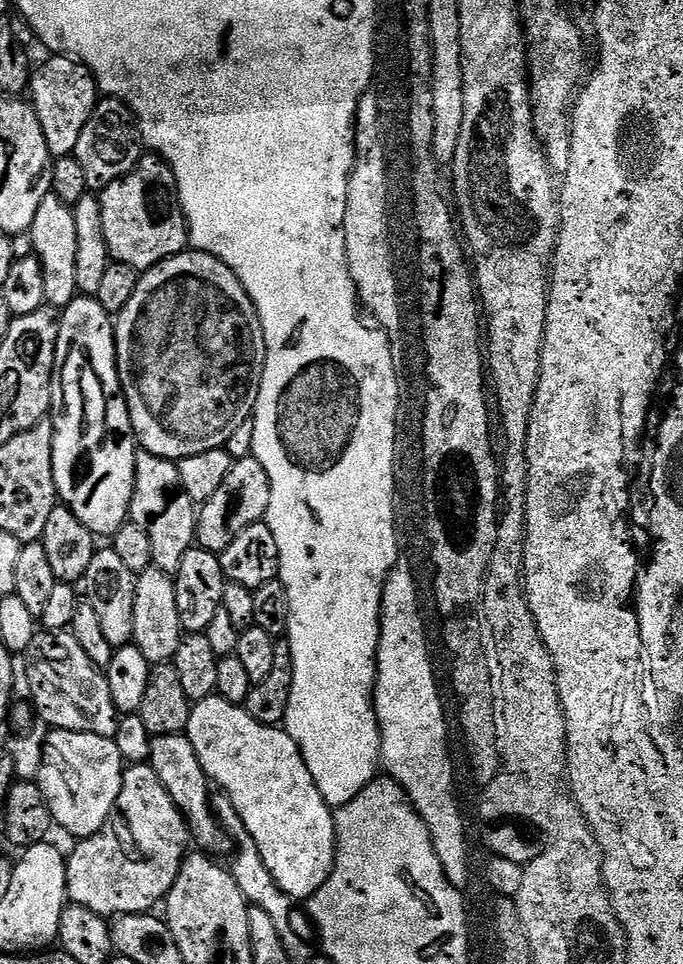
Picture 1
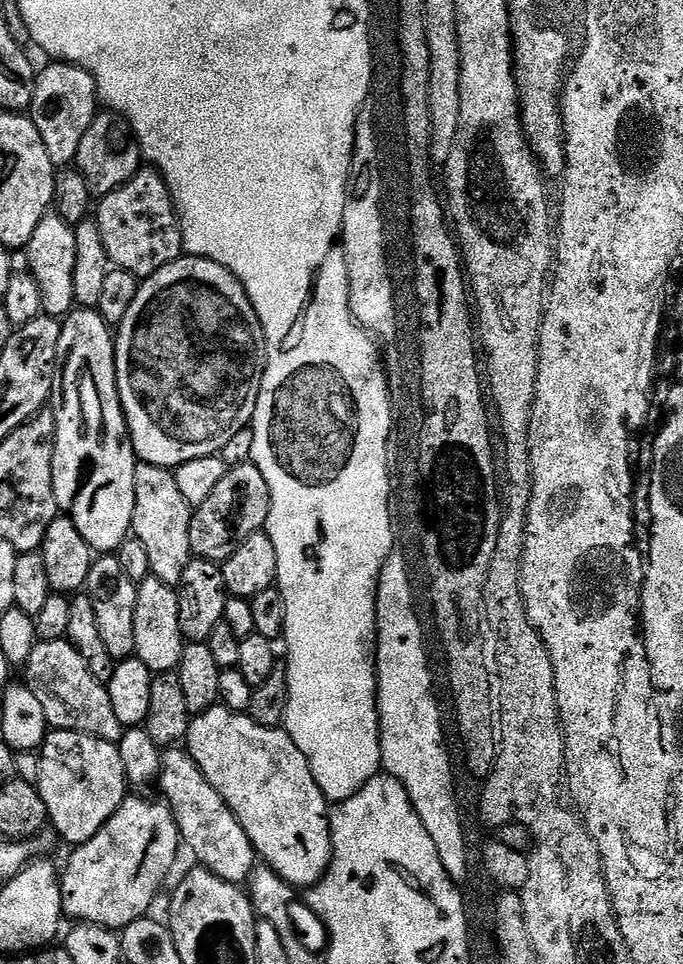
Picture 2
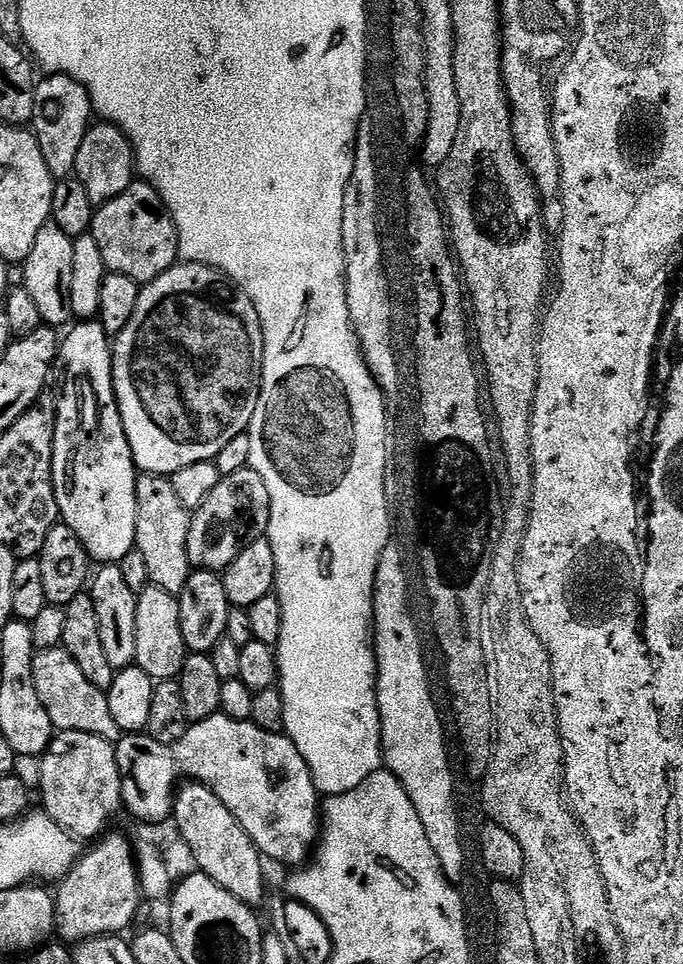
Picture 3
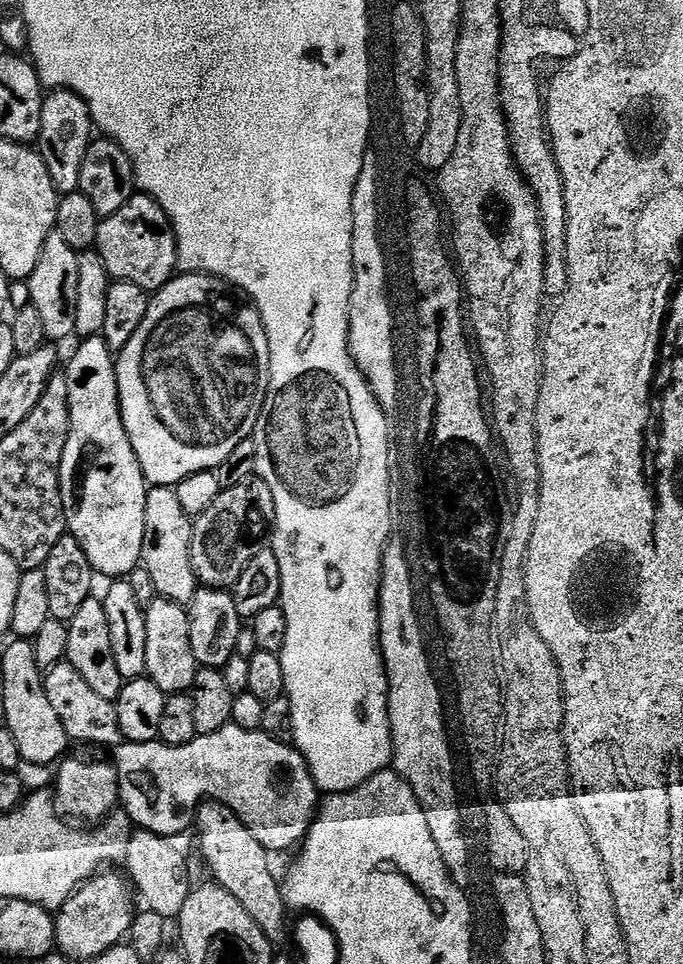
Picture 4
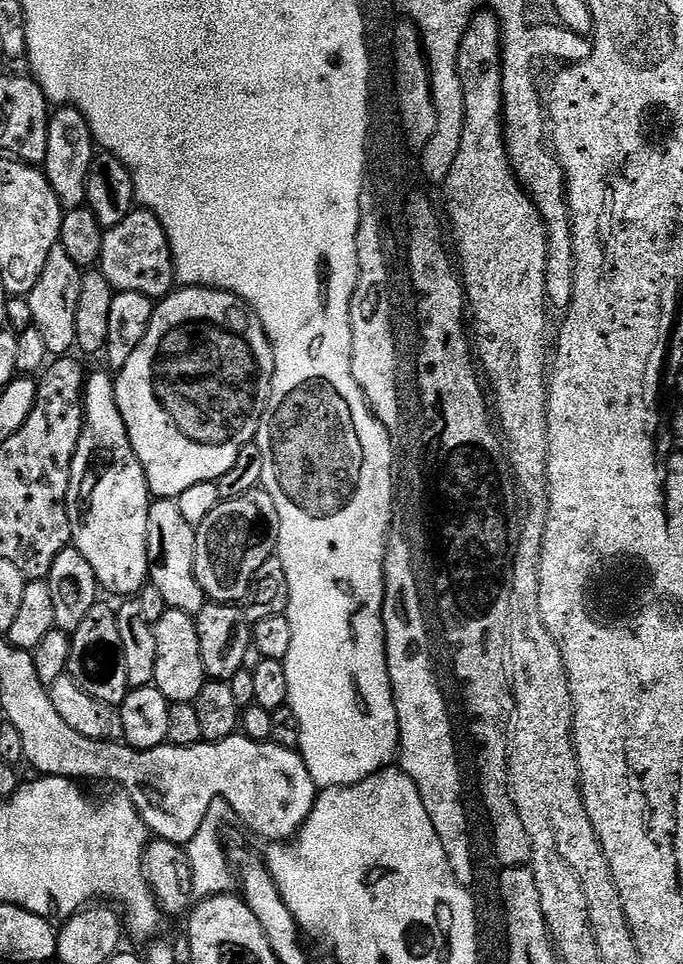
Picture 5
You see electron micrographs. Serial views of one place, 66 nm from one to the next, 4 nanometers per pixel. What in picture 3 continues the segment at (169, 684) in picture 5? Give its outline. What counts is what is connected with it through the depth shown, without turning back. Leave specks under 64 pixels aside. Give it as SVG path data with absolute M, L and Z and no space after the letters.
M155 586L145 588L136 598L134 630L138 638L135 667L142 669L153 682L176 680L190 654L182 638L179 599Z

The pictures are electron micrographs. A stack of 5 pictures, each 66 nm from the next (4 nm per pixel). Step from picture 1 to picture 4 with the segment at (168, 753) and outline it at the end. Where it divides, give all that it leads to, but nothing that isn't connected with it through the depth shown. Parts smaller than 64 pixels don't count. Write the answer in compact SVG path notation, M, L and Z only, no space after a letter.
M203 801L195 811L196 826L200 832L200 850L212 872L213 881L227 890L241 904L242 910L254 918L254 922L266 934L273 945L284 940L284 923L290 915L284 903L283 889L279 879L270 870L267 849L252 834L237 816L219 801Z

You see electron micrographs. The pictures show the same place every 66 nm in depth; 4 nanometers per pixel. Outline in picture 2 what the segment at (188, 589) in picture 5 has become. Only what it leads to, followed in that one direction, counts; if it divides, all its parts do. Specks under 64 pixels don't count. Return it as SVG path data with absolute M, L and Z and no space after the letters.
M137 463L134 474L136 501L131 535L146 546L146 555L150 558L150 573L162 582L179 586L186 566L194 559L190 546L190 522L193 507L182 498L173 469Z

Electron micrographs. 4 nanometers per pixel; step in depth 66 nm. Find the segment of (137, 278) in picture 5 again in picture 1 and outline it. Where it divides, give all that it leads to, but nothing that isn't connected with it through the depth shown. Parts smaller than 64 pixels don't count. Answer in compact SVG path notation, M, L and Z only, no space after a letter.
M141 155L140 161L125 176L110 182L99 193L102 227L111 259L143 274L155 264L177 256L189 247L188 224L176 193L174 170L162 157Z

